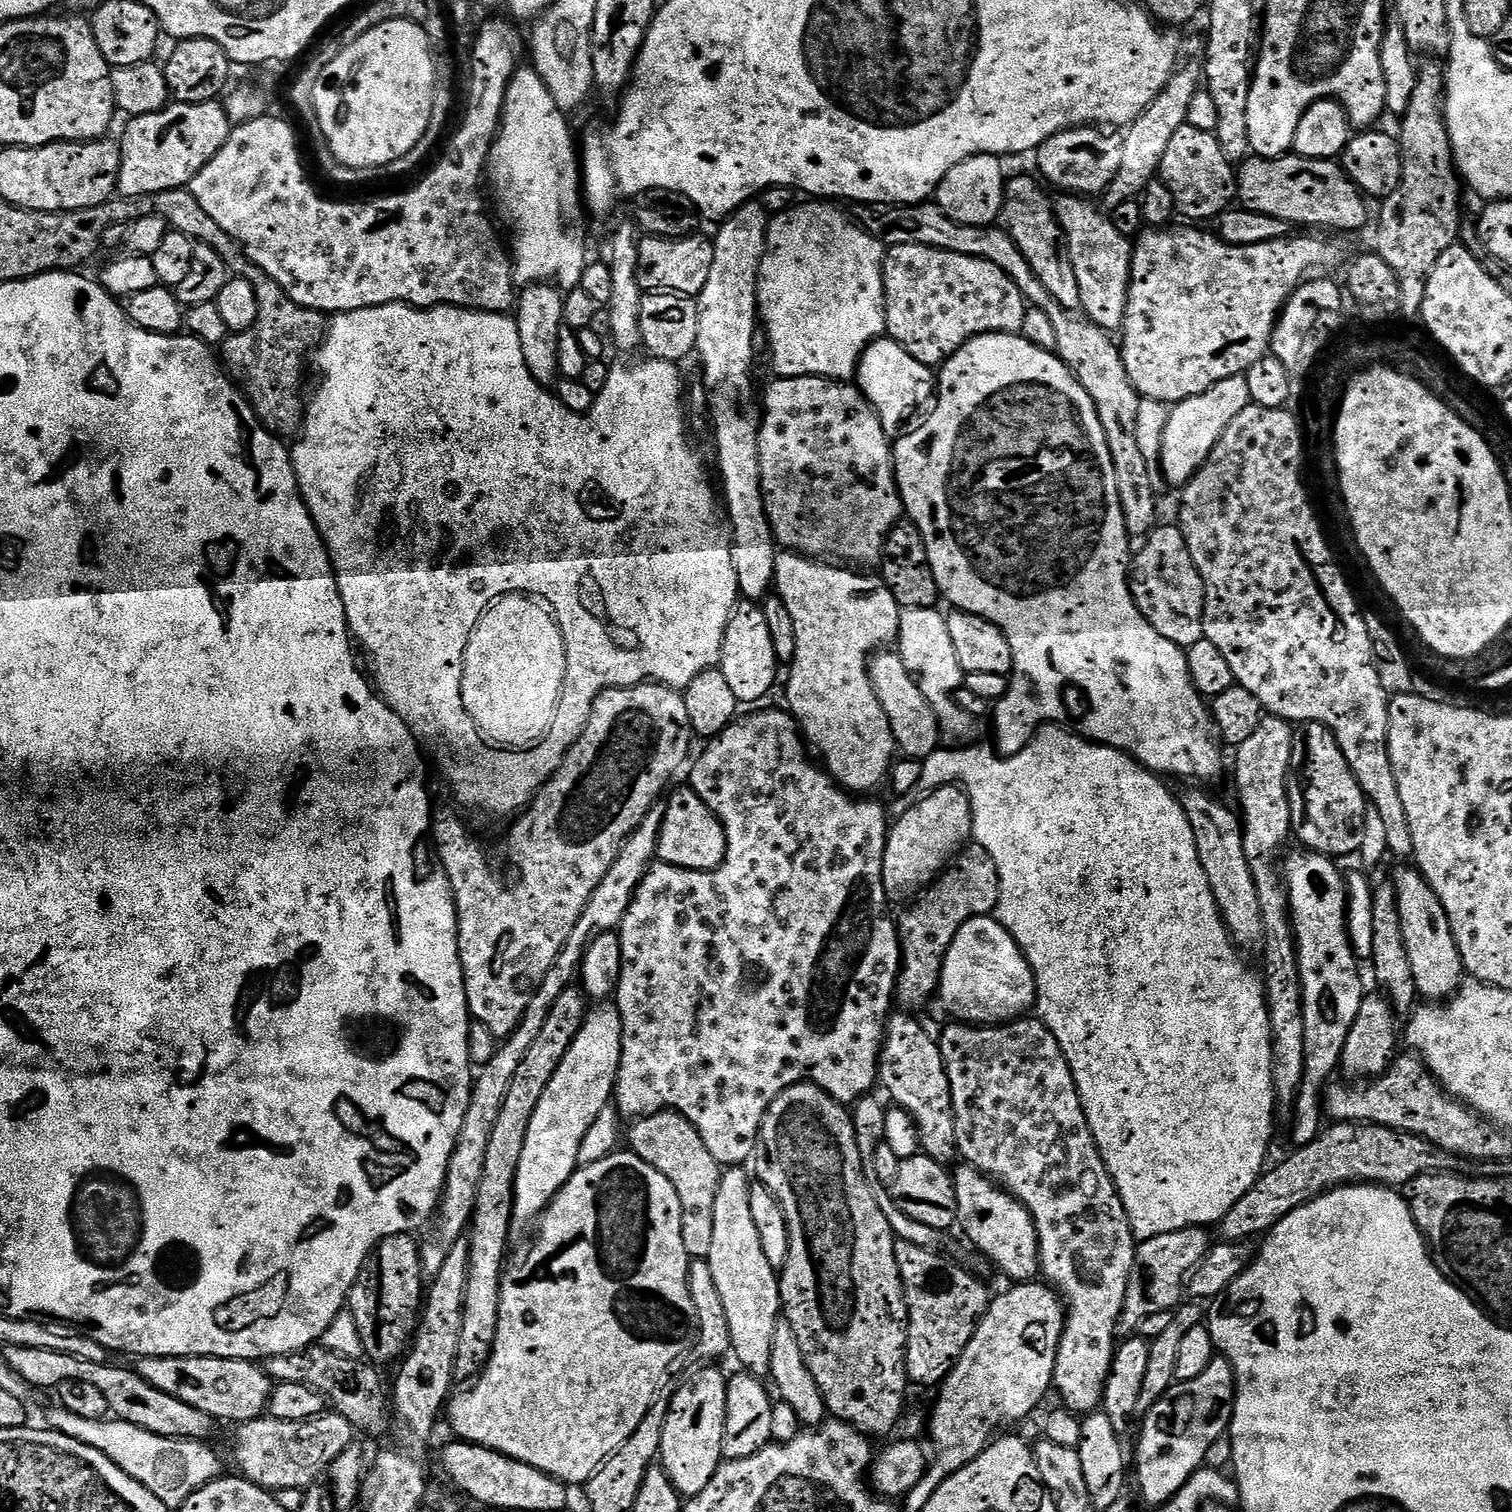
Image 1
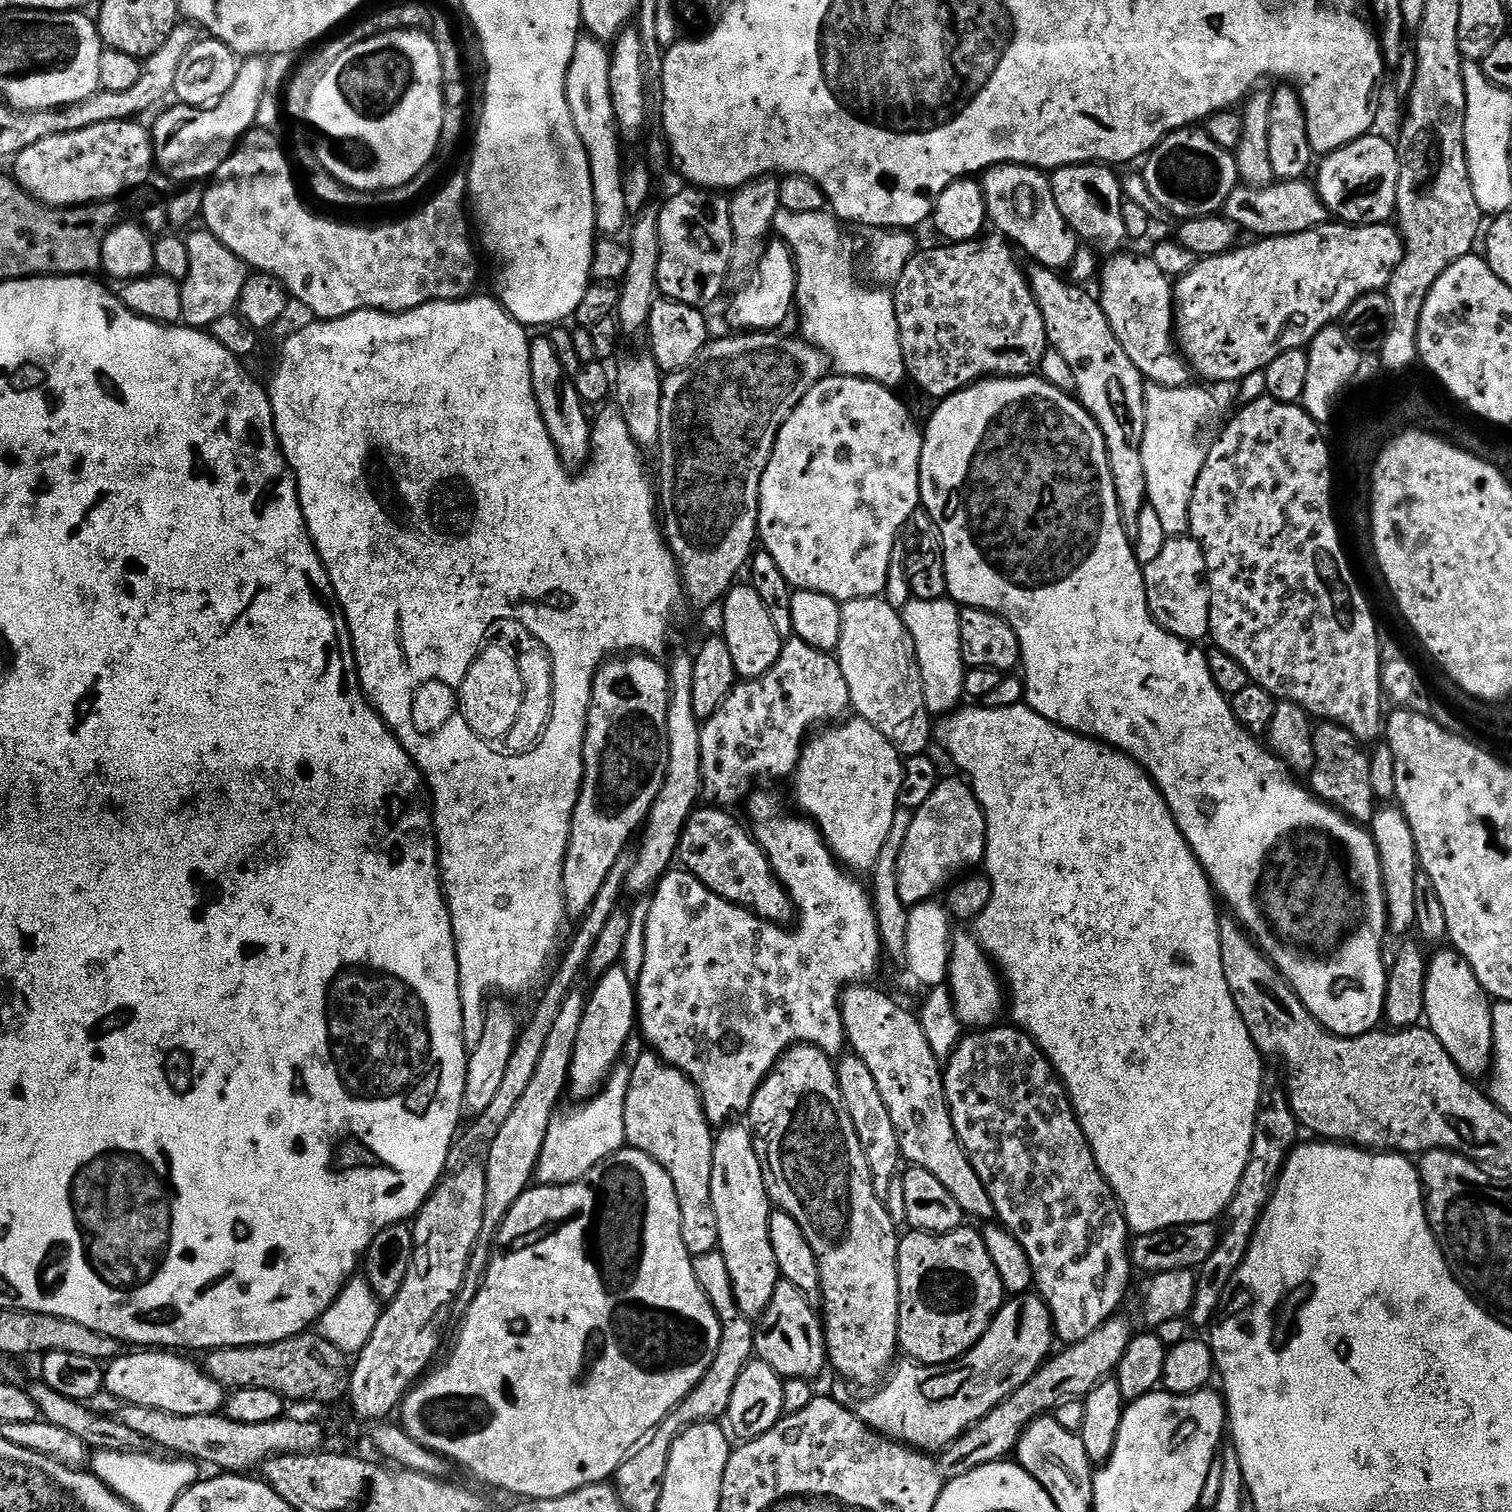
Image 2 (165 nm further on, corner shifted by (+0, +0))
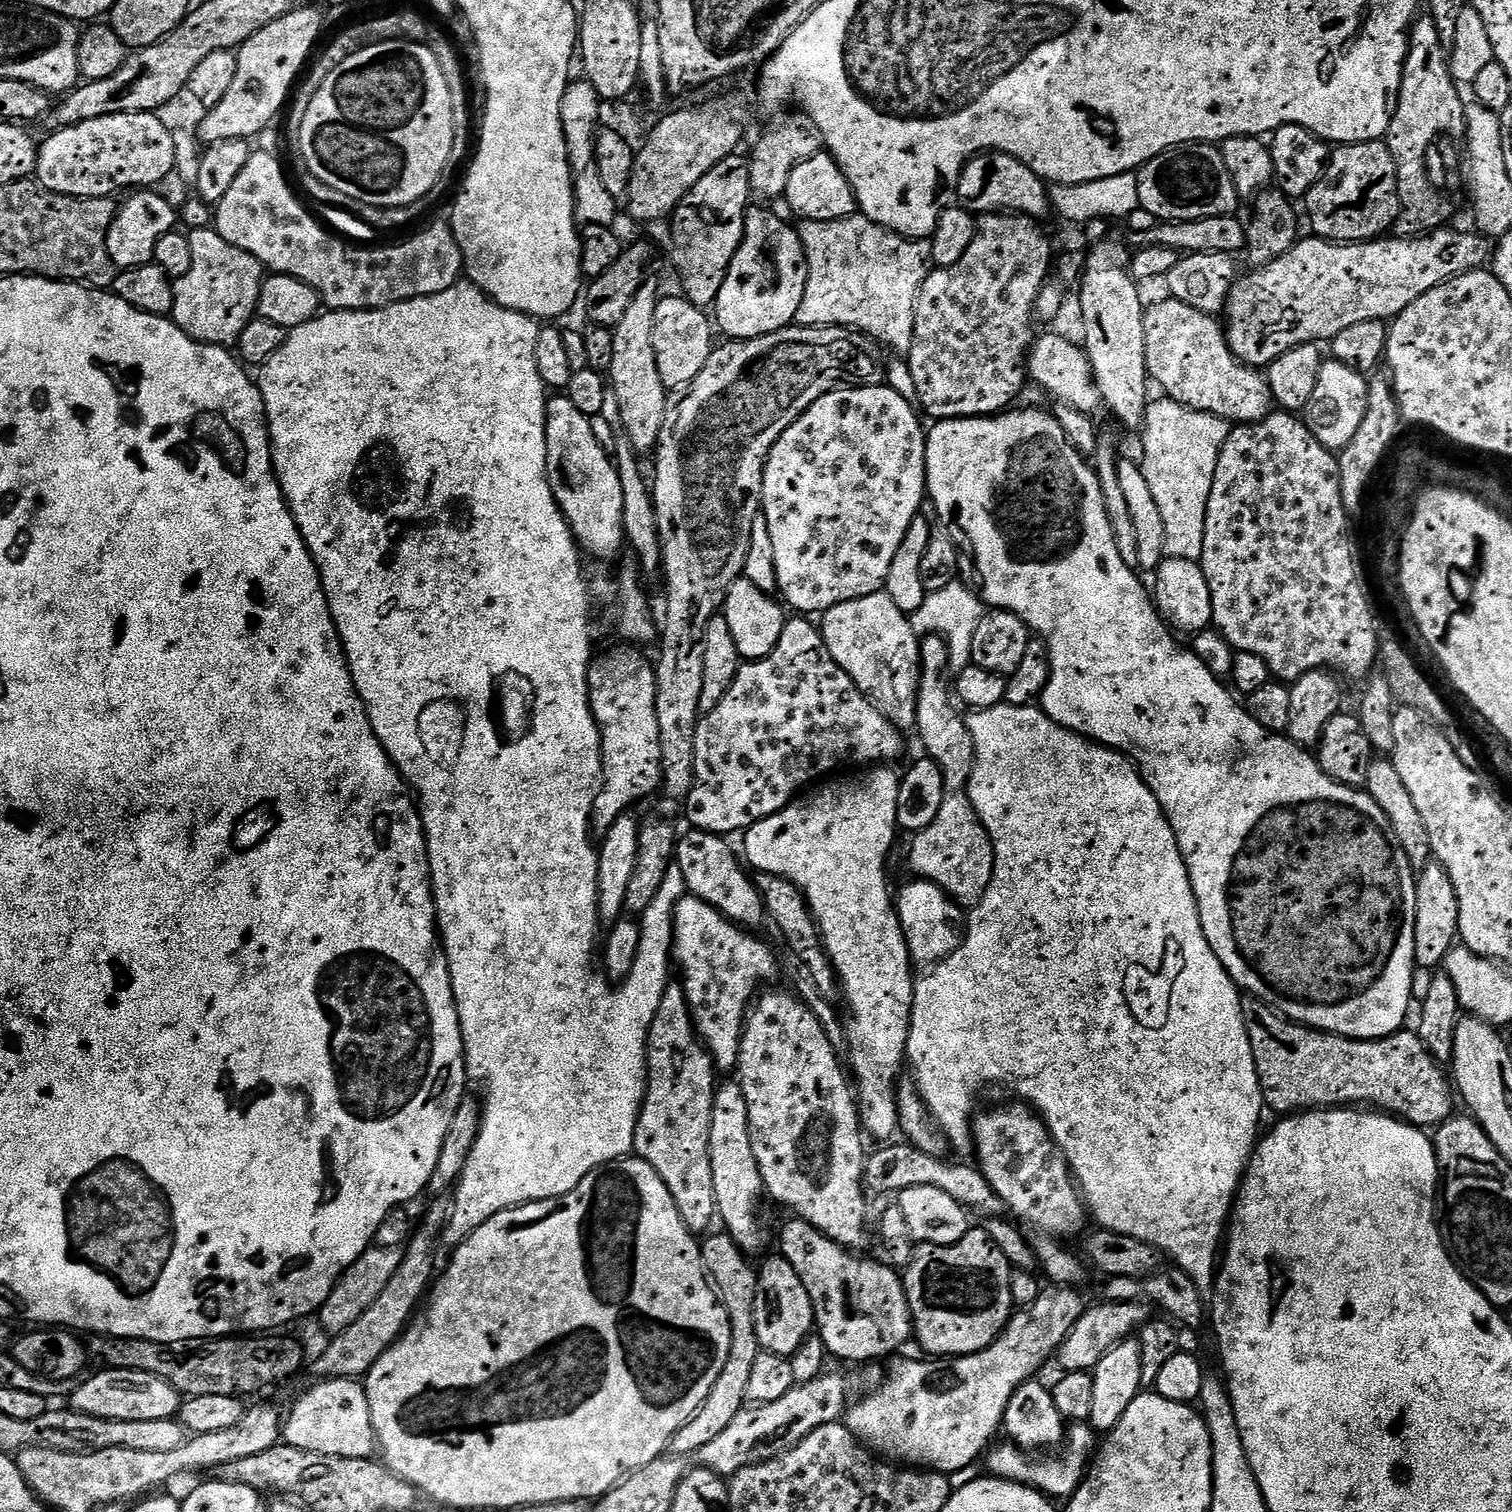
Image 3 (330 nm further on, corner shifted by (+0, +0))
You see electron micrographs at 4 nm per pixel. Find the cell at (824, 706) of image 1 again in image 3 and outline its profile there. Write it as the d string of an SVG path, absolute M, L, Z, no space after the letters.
M872 766L857 771L860 772L857 776L821 783L778 810L778 814L762 818L762 822L750 826L742 836L743 859L753 869L756 867L757 873L782 876L801 888L804 897L808 899L812 915L816 917L816 927L820 930L824 950L832 959L842 996L844 992L844 1000L848 1003L847 1047L852 1052L850 1072L858 1091L860 1122L869 1137L872 1135L874 1139L880 1140L876 1142L891 1141L900 1126L896 1090L902 1076L900 1067L906 1064L916 989L916 980L912 976L912 955L908 953L908 943L900 916L896 913L893 893L892 896L888 893L888 851L898 833L896 819L901 777L901 773L892 768L895 767Z

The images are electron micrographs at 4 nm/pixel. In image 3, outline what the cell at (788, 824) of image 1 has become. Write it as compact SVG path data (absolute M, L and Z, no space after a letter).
M685 894L676 904L674 910L674 930L672 931L672 954L674 964L680 967L684 997L692 1015L692 1027L700 1037L700 1043L707 1048L712 1056L712 1063L721 1073L737 1067L740 1062L740 1039L744 1033L746 1017L750 1005L757 995L756 987L781 975L782 964L776 961L776 956L759 940L759 935L745 930L738 924L725 918L721 912L714 910L697 896Z

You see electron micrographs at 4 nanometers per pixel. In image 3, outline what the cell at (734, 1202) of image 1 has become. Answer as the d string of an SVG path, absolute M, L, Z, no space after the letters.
M738 1082L721 1083L716 1090L714 1110L710 1118L710 1166L714 1170L714 1194L723 1227L745 1254L753 1254L764 1244L764 1228L760 1225L760 1208L756 1203L765 1195L764 1179L750 1146L750 1110L746 1094Z

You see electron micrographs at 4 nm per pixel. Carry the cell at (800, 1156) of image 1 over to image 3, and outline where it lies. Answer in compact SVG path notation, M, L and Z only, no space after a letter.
M791 991L788 992L768 992L764 997L761 995L751 1005L746 1017L744 1033L740 1039L740 1062L738 1065L740 1076L738 1076L738 1083L742 1086L742 1094L746 1094L746 1102L750 1110L750 1146L754 1146L754 1158L760 1167L760 1173L764 1179L764 1190L769 1197L772 1195L784 1208L793 1208L796 1211L793 1213L799 1219L805 1220L810 1226L814 1226L822 1235L830 1238L835 1244L841 1244L842 1247L849 1250L864 1250L860 1248L864 1248L868 1244L867 1198L869 1199L869 1197L866 1195L864 1186L866 1151L864 1152L865 1137L862 1135L858 1100L854 1095L853 1085L846 1075L845 1065L844 1068L840 1065L839 1058L841 1057L834 1046L830 1044L829 1039L826 1038L826 1031L822 1030L819 1018L814 1016L799 996Z

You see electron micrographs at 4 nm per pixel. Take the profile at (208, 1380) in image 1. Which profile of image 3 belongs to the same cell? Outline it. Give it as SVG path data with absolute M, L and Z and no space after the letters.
M105 1367L103 1371L90 1377L85 1384L77 1383L70 1397L71 1407L75 1411L94 1418L122 1422L154 1422L154 1418L170 1420L179 1413L182 1397L174 1386L170 1386L170 1382L138 1370Z

